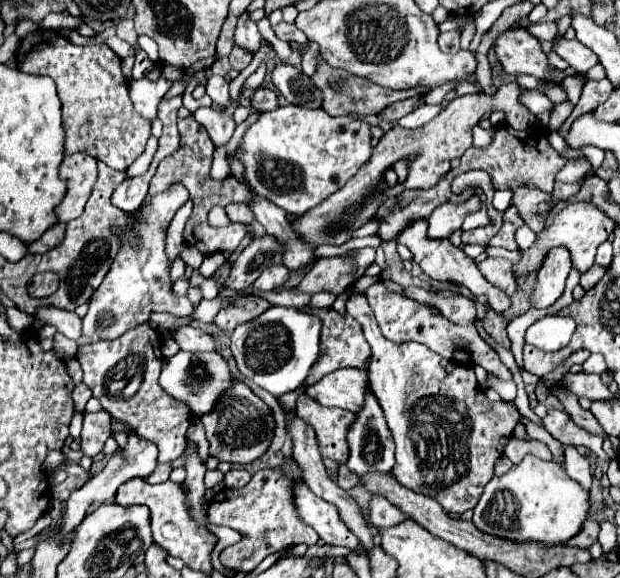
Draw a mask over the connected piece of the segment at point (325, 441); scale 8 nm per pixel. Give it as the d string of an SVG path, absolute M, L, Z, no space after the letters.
M308 394L298 396L296 412L302 420L314 426L322 456L328 456L338 464L346 464L348 462L346 434L352 426L352 420L356 420L356 414L342 408L320 406L314 398L308 398Z

